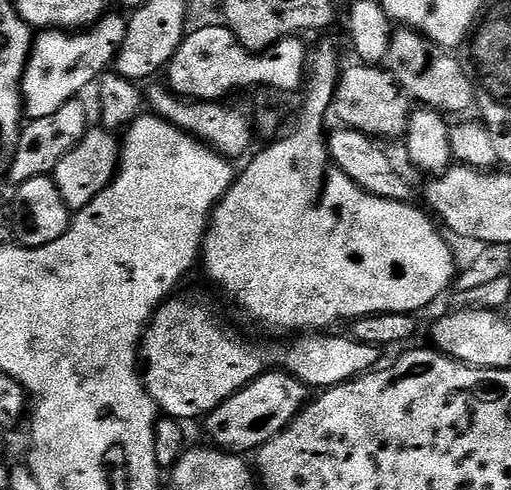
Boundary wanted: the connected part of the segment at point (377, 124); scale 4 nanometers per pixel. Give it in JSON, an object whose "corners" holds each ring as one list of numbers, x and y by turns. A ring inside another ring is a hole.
{"corners":[[356,65,357,67,342,68,339,83,335,86,335,101,333,104,333,115,339,118,338,122,344,127,351,127,355,131,360,131,370,135,380,141,395,139,406,136,407,123,411,119,413,103,403,89,399,86,398,81,391,73,379,65]]}

